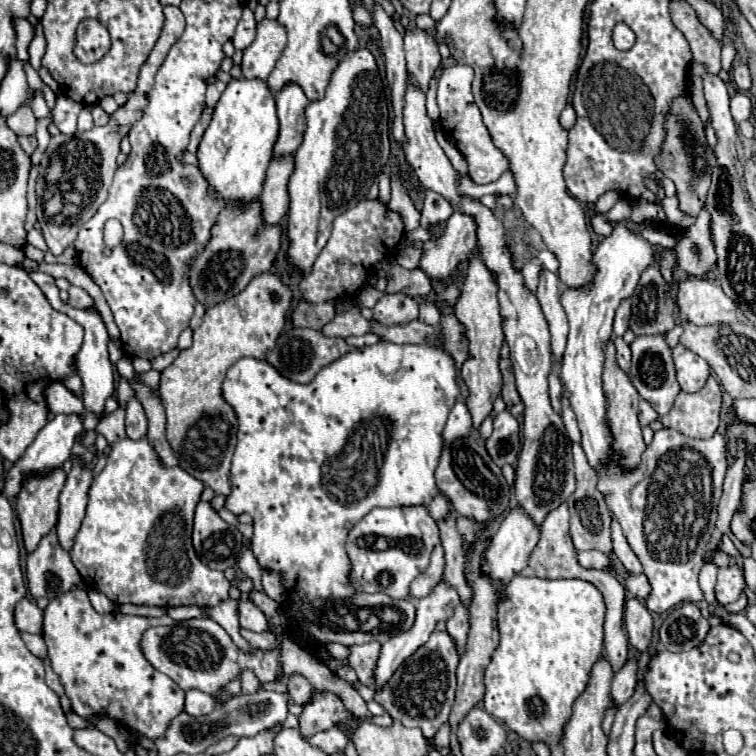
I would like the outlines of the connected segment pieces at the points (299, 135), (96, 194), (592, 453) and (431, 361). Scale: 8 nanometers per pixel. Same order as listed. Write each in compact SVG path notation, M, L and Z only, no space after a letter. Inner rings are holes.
M295 82L285 84L277 94L277 112L279 112L279 140L275 144L275 156L281 156L283 152L295 152L299 148L299 140L303 140L303 128L305 128L305 106L309 104L305 92Z
M165 6L165 26L161 36L141 66L137 88L129 94L129 100L119 106L105 126L95 126L89 132L75 132L73 136L57 134L51 138L49 148L41 160L39 176L37 176L37 220L45 234L45 242L49 252L59 256L65 248L69 248L79 228L97 212L97 208L107 200L107 190L111 186L113 174L117 170L117 156L121 152L121 140L129 134L137 120L141 120L143 110L147 108L147 94L153 86L153 76L163 64L169 48L179 40L185 28L185 16L179 6Z
M617 222L613 226L613 232L597 246L595 250L595 266L599 272L595 272L595 284L587 288L587 292L571 292L571 288L565 288L561 294L561 304L565 308L567 320L569 320L569 338L567 348L563 352L561 360L561 382L563 382L563 396L569 400L571 410L577 416L577 424L581 430L581 446L587 454L587 460L591 468L597 472L599 478L599 492L605 496L607 506L613 514L613 518L621 524L623 534L627 536L627 542L631 544L631 550L637 554L645 576L651 584L651 594L645 600L645 606L649 612L669 612L673 606L681 602L699 602L703 600L703 594L698 583L699 570L705 564L703 562L703 544L707 544L707 536L711 536L711 528L715 526L717 516L717 504L723 492L723 478L727 470L727 442L725 436L715 432L715 436L707 440L695 440L687 438L681 432L661 428L655 432L653 442L645 448L645 454L641 458L641 464L635 468L625 468L615 462L613 452L613 434L609 430L607 422L607 396L603 392L601 372L603 372L603 340L611 338L611 326L615 308L621 300L629 298L639 282L641 272L653 264L657 248L647 242L639 232L633 232L627 228L627 222ZM671 480L681 480L681 486L675 488L669 496Z
M439 336L439 342L423 342L423 344L393 344L393 342L377 342L373 346L363 346L347 352L339 360L325 366L309 384L297 384L287 378L283 378L271 364L265 360L255 358L241 358L237 364L233 364L225 376L223 382L223 396L225 400L235 408L239 418L239 430L237 430L237 450L233 456L231 466L231 486L233 492L227 496L225 508L233 514L251 514L255 534L251 540L251 550L265 570L275 570L283 576L283 586L287 592L293 592L307 600L315 598L347 598L353 596L351 582L347 580L347 572L351 572L351 560L347 560L345 552L345 540L347 532L373 508L377 506L427 506L437 496L435 486L435 468L439 464L441 448L443 448L443 426L447 422L447 414L453 408L457 396L459 396L459 384L457 384L457 366L453 356L443 346L445 336Z

